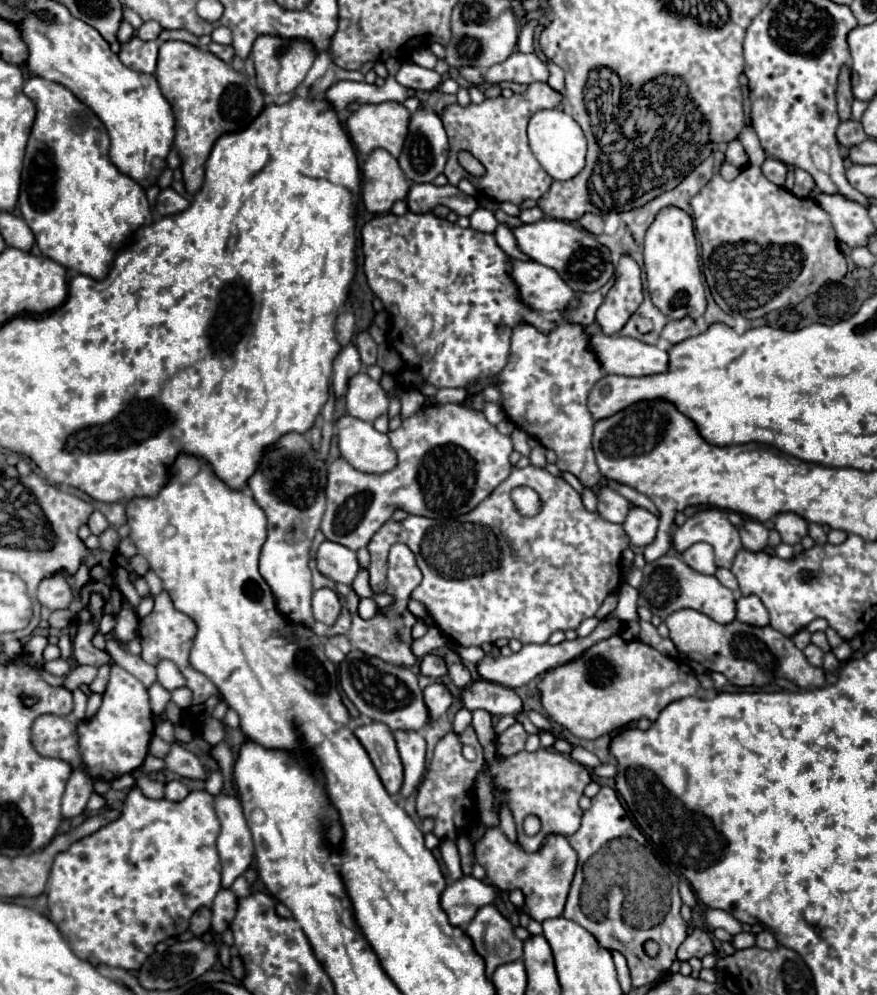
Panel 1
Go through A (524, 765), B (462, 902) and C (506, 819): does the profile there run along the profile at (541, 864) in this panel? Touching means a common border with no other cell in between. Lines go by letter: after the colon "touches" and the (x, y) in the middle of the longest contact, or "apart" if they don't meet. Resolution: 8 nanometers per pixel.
A: touches (541, 843)
B: touches (495, 886)
C: touches (506, 834)

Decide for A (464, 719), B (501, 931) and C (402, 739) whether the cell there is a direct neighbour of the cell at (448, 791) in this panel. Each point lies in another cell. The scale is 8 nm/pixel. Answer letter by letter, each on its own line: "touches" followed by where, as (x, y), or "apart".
A: touches (462, 732)
B: apart
C: touches (421, 779)

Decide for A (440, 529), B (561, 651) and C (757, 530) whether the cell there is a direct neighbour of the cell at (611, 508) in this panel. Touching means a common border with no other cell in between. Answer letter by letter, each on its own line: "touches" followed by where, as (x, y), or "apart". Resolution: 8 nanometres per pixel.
A: touches (607, 520)
B: apart
C: apart

